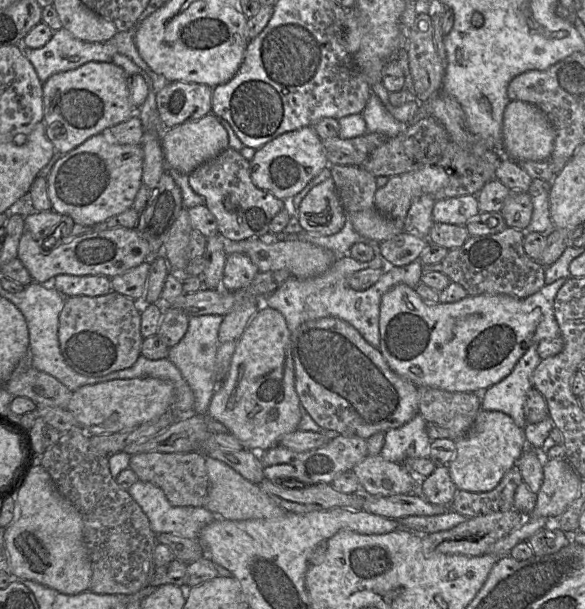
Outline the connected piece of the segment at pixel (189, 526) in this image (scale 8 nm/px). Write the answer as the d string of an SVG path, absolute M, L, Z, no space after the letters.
M138 480L127 491L148 517L156 536L160 533L173 533L180 537L199 540L202 528L218 518L205 506L173 506L163 490L150 482Z

